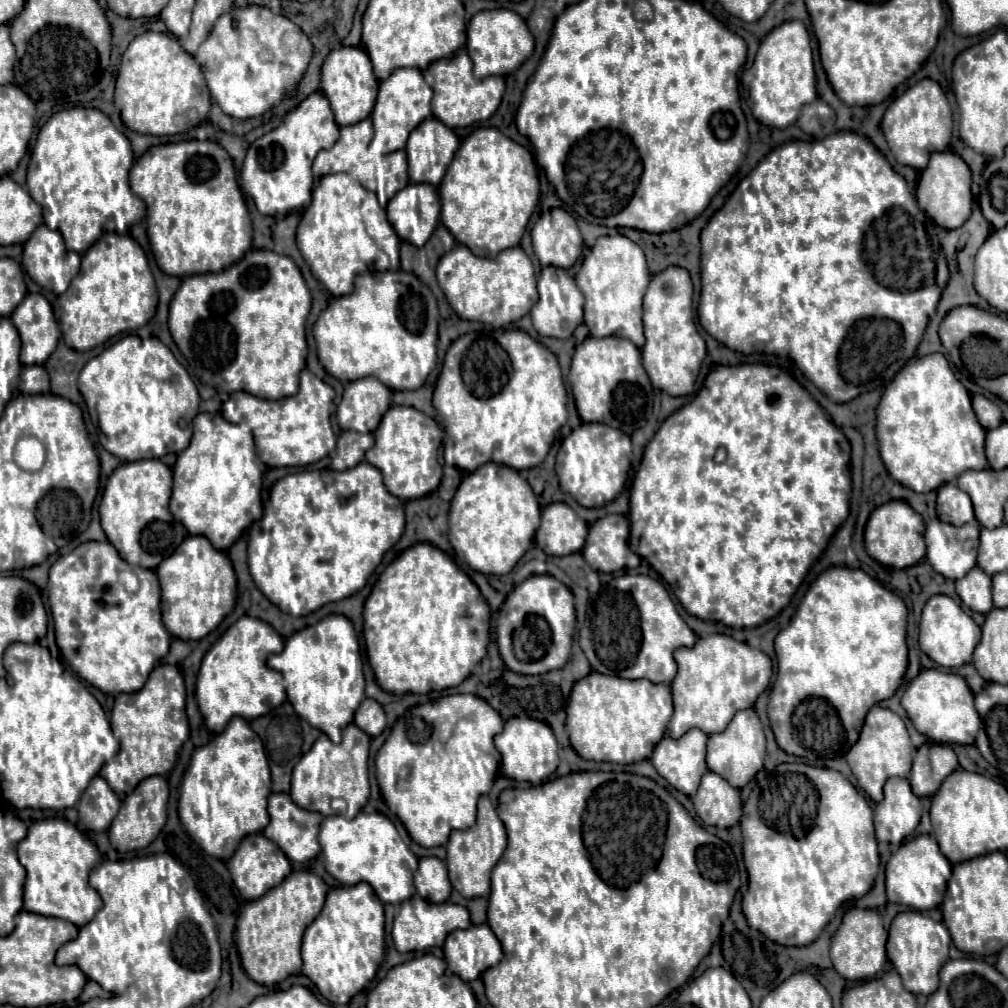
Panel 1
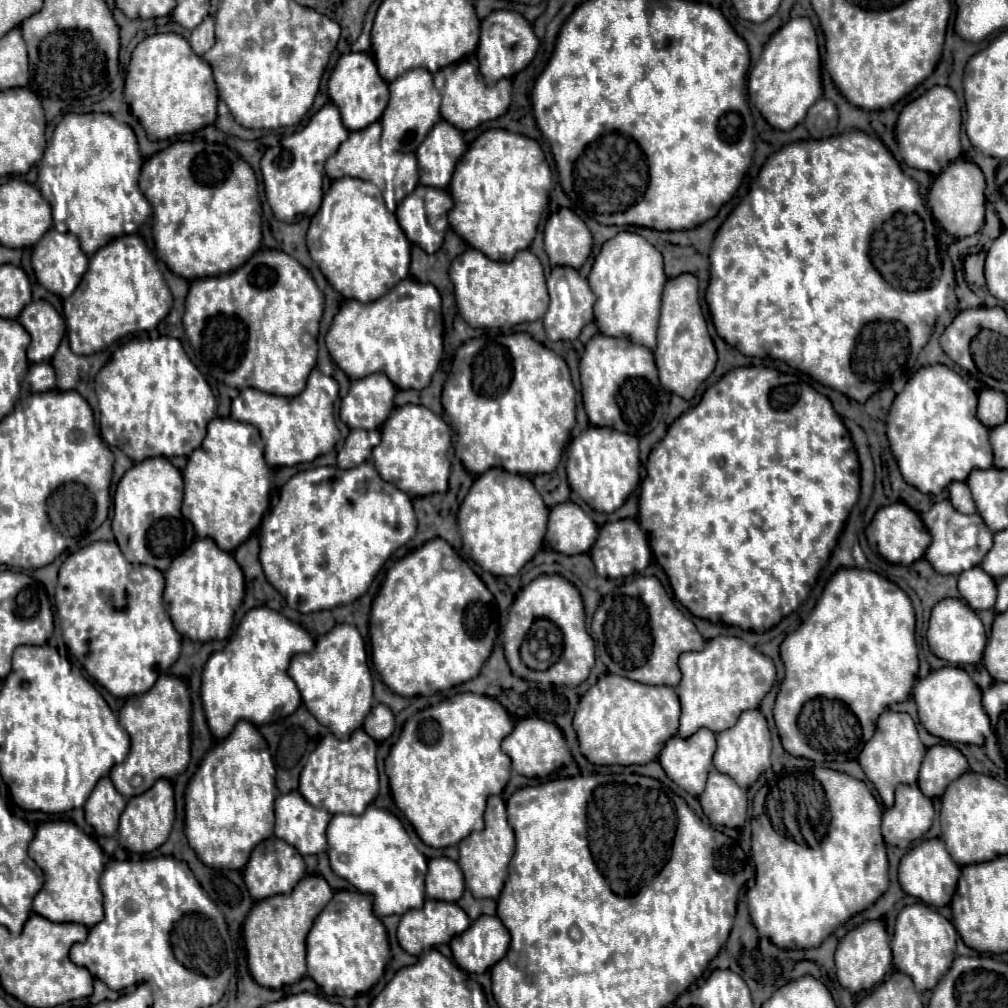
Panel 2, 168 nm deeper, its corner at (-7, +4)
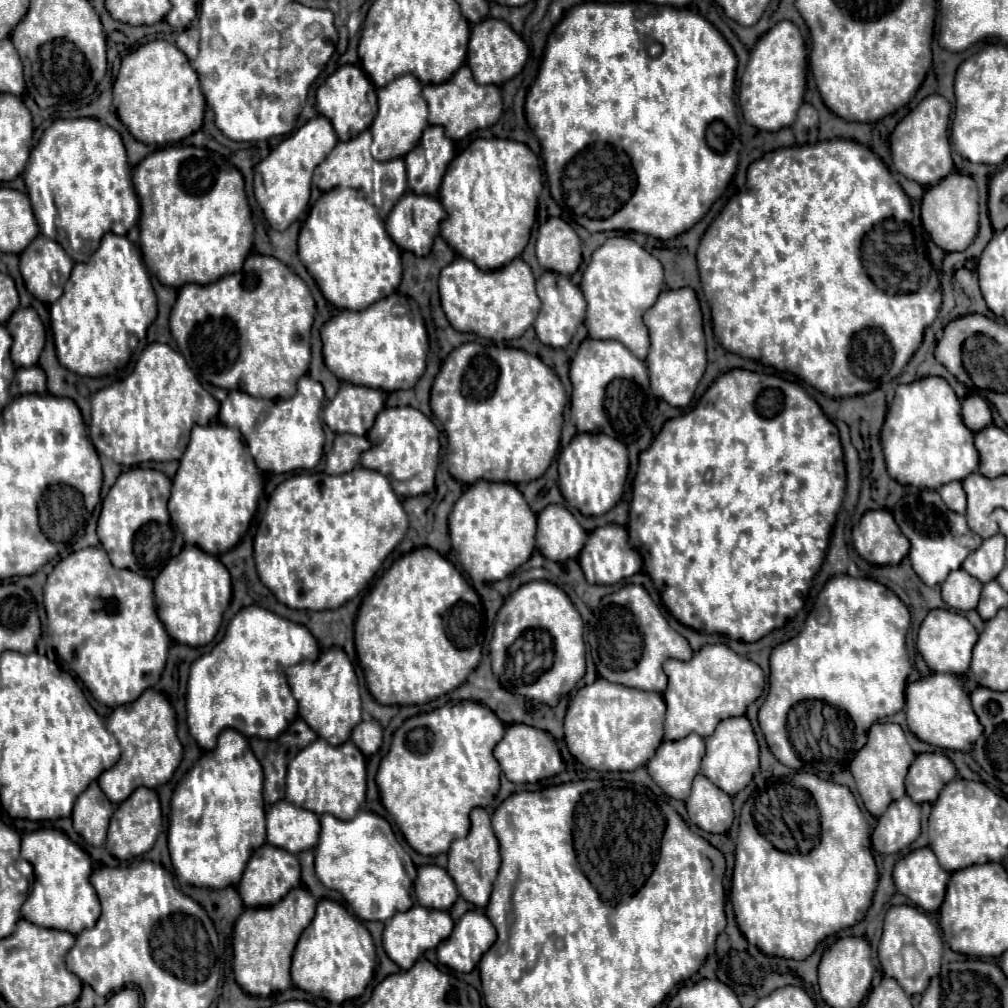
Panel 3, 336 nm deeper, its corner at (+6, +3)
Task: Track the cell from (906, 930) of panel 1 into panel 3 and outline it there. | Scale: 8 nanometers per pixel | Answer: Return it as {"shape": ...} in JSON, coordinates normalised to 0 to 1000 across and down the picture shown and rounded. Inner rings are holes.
{"shape":[[[887,898],[881,902],[881,906],[877,910],[877,926],[875,926],[875,932],[871,938],[871,951],[873,951],[877,967],[889,971],[891,977],[901,987],[915,985],[921,979],[923,971],[927,967],[931,967],[931,963],[933,963],[935,930],[919,905],[913,904],[911,900],[905,900],[905,898]],[[897,938],[905,938],[897,939]],[[895,939],[897,940],[895,941]],[[908,939],[911,946],[908,944]]]}

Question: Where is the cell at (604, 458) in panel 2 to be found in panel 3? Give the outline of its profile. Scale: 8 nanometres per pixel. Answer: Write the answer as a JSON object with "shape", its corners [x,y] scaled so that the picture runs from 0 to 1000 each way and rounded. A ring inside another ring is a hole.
{"shape":[[[575,430],[571,432],[554,453],[556,487],[563,501],[573,505],[577,511],[599,511],[617,493],[623,471],[623,447],[621,441],[605,436],[597,430]]]}

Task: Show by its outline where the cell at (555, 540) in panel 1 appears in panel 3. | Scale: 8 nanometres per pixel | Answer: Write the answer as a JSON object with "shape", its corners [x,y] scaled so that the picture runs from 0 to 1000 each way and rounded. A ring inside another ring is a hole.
{"shape":[[[544,501],[534,509],[532,541],[542,555],[563,557],[573,553],[583,529],[558,501]]]}

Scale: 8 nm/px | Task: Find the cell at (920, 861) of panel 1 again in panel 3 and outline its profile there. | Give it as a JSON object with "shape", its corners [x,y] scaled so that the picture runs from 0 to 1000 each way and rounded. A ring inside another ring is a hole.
{"shape":[[[923,840],[897,848],[887,860],[887,876],[891,884],[921,906],[933,902],[940,872],[942,866],[935,864]]]}

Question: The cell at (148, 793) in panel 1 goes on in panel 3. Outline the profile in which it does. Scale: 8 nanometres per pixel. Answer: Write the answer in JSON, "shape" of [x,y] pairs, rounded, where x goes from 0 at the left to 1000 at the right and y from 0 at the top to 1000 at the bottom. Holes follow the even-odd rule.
{"shape":[[[137,781],[137,785],[133,785],[133,789],[129,789],[129,793],[119,797],[117,803],[113,805],[107,822],[105,842],[115,852],[131,852],[135,848],[141,848],[153,840],[159,820],[161,820],[161,805],[159,805],[157,789],[147,781]]]}

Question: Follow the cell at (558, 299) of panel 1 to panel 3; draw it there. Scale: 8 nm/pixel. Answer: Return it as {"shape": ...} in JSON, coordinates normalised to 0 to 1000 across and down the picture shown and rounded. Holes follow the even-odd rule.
{"shape":[[[542,269],[534,281],[532,281],[532,287],[534,287],[534,295],[538,299],[538,307],[536,307],[536,313],[530,320],[530,326],[532,326],[532,332],[534,336],[544,342],[544,344],[550,344],[550,346],[560,346],[573,322],[579,318],[579,313],[581,313],[581,299],[579,299],[579,293],[575,289],[575,285],[571,285],[563,275],[560,273],[554,273],[554,271],[548,271],[548,269]]]}

